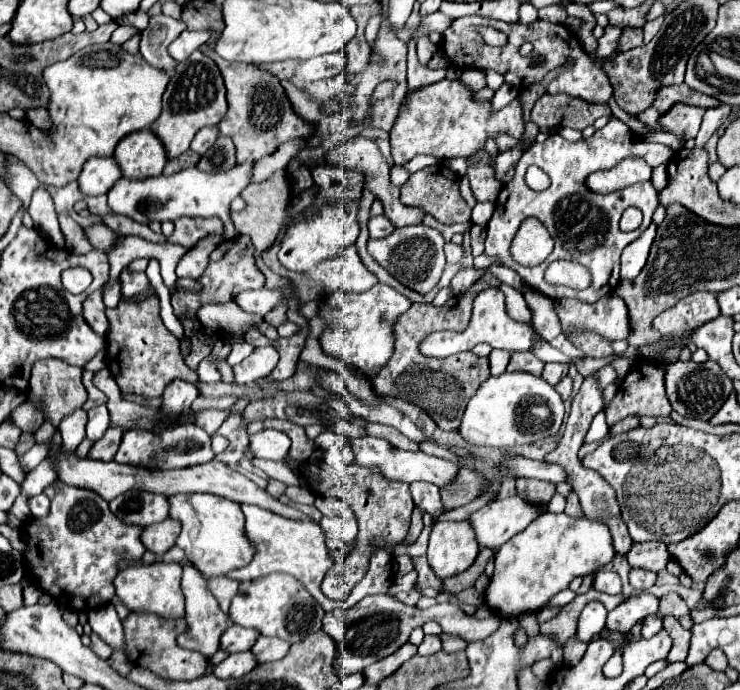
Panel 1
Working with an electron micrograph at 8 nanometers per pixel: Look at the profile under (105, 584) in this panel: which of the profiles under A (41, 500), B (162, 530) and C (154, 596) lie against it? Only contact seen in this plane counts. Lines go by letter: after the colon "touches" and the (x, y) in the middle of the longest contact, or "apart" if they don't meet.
A: touches (49, 507)
B: touches (141, 540)
C: touches (113, 583)

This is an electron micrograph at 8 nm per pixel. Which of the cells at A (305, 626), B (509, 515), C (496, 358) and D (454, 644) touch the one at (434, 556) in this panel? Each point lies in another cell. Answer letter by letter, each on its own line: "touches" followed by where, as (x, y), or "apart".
A: apart
B: touches (474, 532)
C: apart
D: apart

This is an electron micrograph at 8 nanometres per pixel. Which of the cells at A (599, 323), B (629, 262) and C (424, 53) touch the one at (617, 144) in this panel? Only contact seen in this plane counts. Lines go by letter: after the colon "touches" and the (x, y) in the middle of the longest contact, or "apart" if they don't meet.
A: touches (593, 302)
B: touches (630, 243)
C: apart

